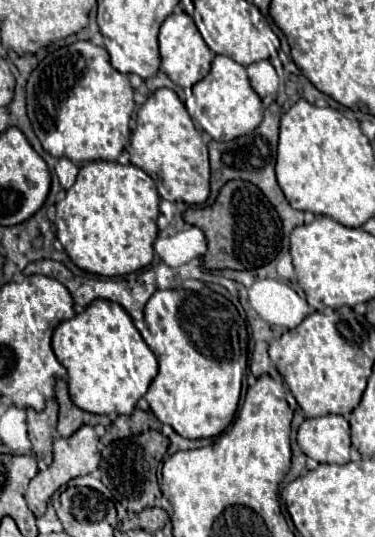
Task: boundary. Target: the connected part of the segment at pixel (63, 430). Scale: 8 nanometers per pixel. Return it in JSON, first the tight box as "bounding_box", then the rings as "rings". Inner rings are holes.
{"bounding_box":[56,380,112,438],"rings":[[[58,380],[56,382],[56,400],[60,404],[60,414],[58,414],[58,432],[62,438],[68,438],[72,436],[80,426],[88,424],[88,426],[96,426],[96,424],[102,424],[102,426],[108,426],[112,420],[108,416],[100,416],[100,414],[90,414],[90,412],[84,412],[80,410],[78,406],[72,404],[70,396],[68,396],[68,384],[64,380]]]}

